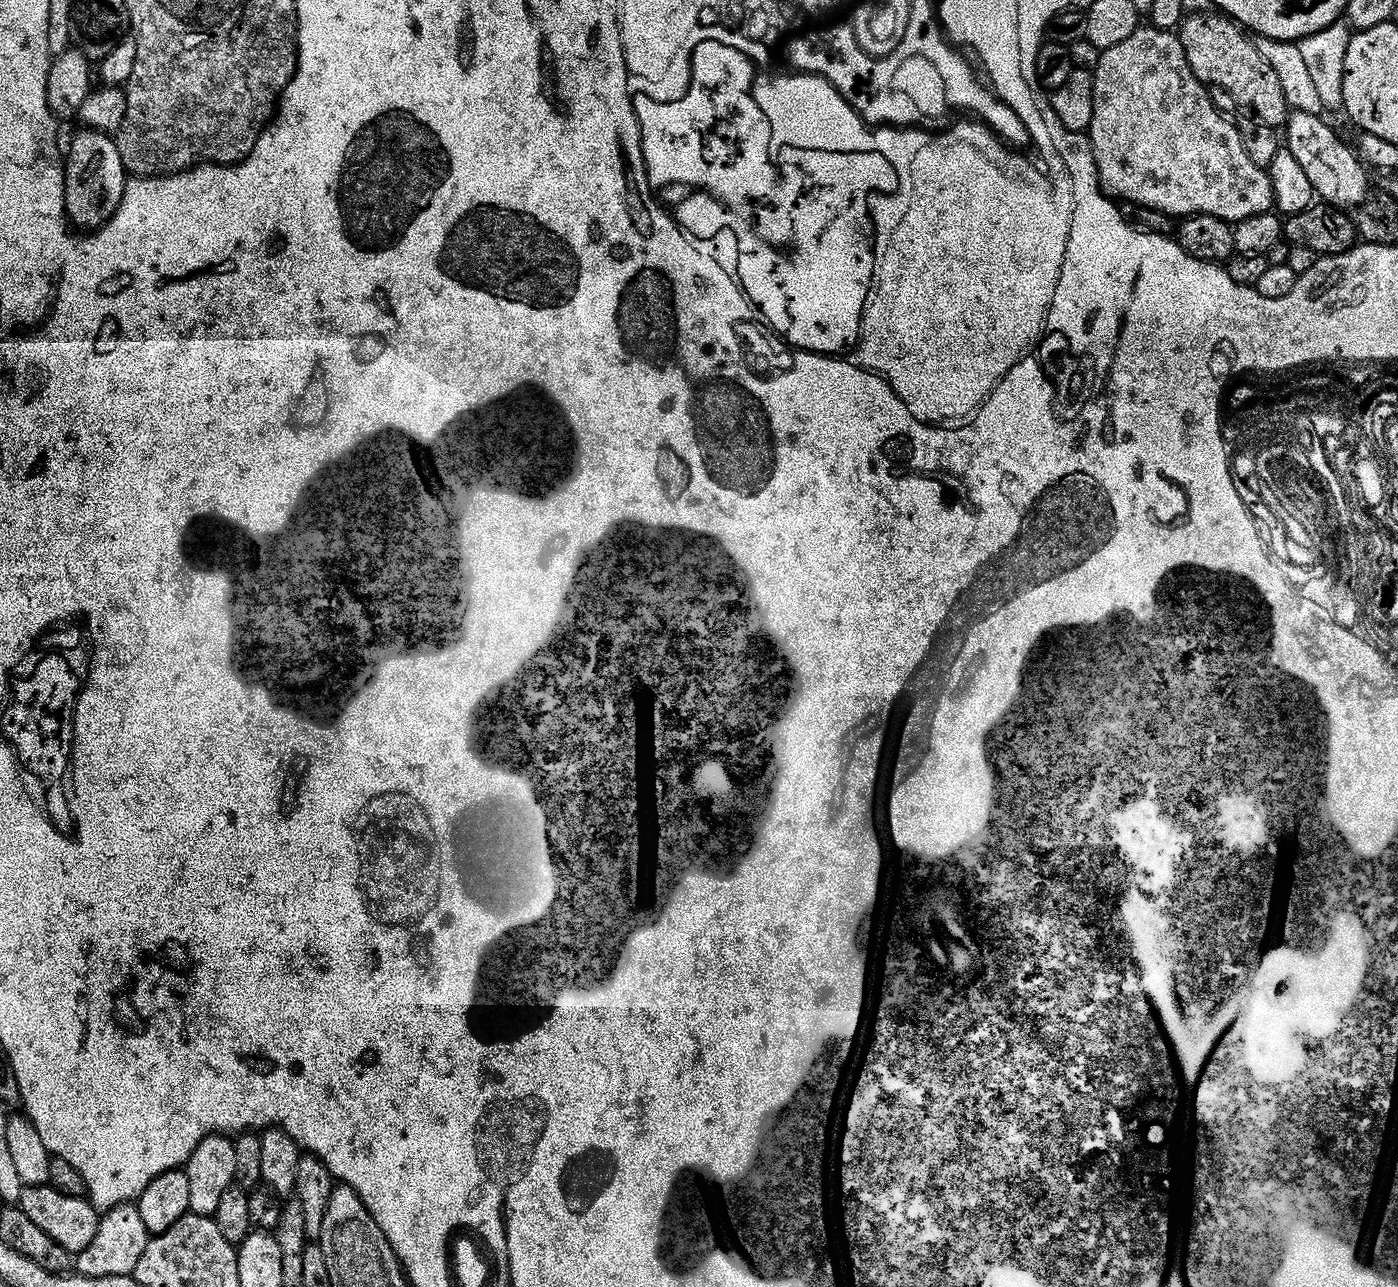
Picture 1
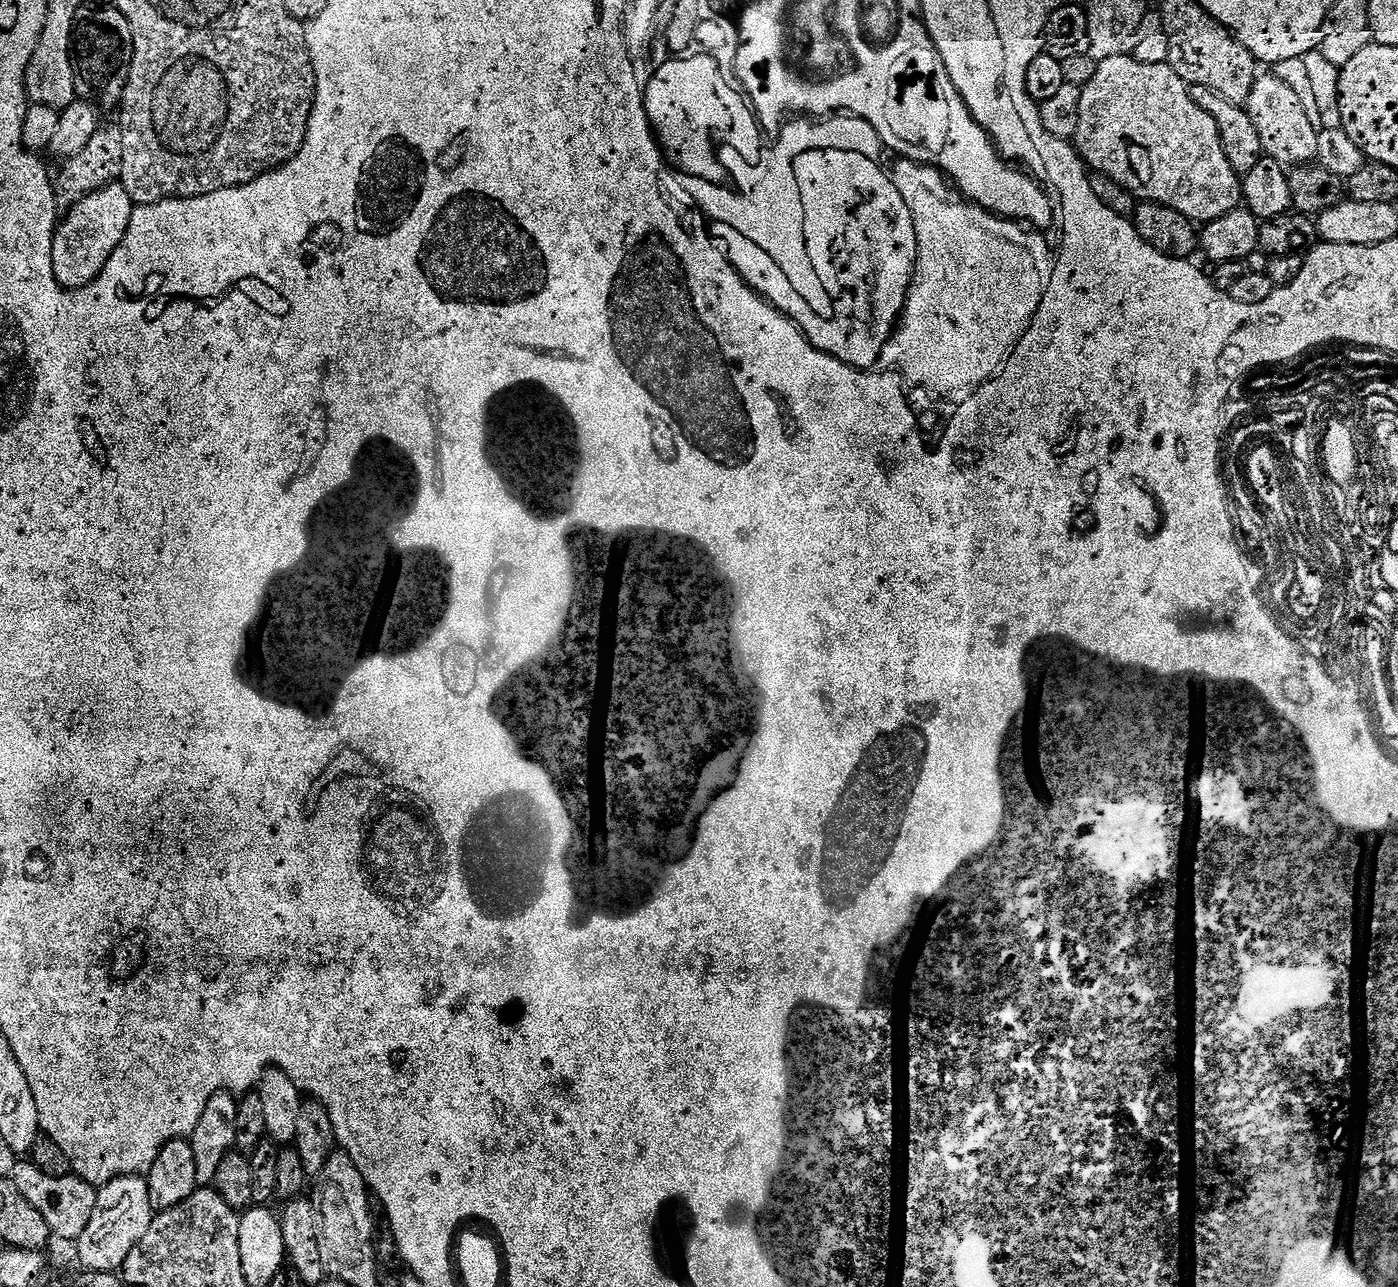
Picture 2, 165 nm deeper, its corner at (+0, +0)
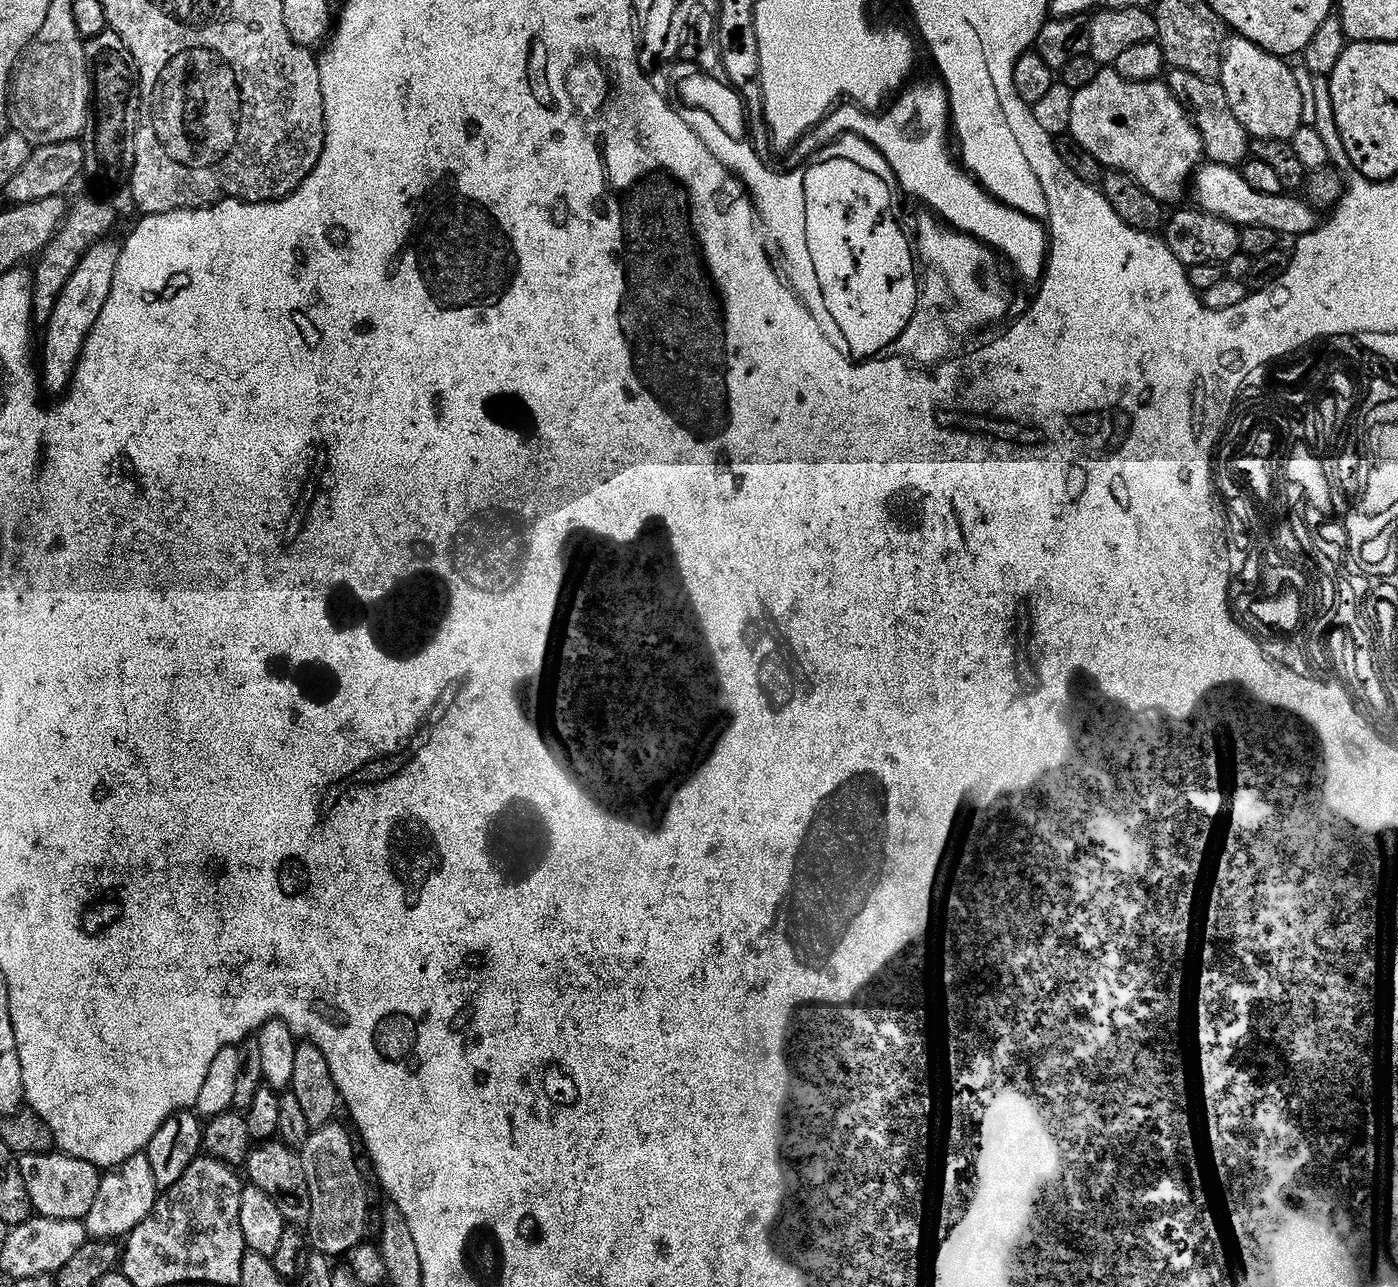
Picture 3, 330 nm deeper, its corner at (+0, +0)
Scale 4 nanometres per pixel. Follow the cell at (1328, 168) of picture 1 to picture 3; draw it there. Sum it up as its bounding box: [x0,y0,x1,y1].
[1218,35,1305,140]

